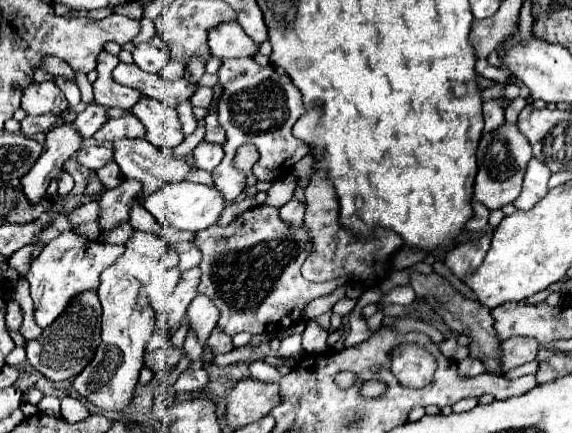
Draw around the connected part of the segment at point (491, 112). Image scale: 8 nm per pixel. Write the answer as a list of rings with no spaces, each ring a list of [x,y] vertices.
[[[498,99],[484,103],[484,121],[486,121],[484,133],[490,133],[490,131],[498,129],[498,125],[504,123],[504,111],[498,109]]]

